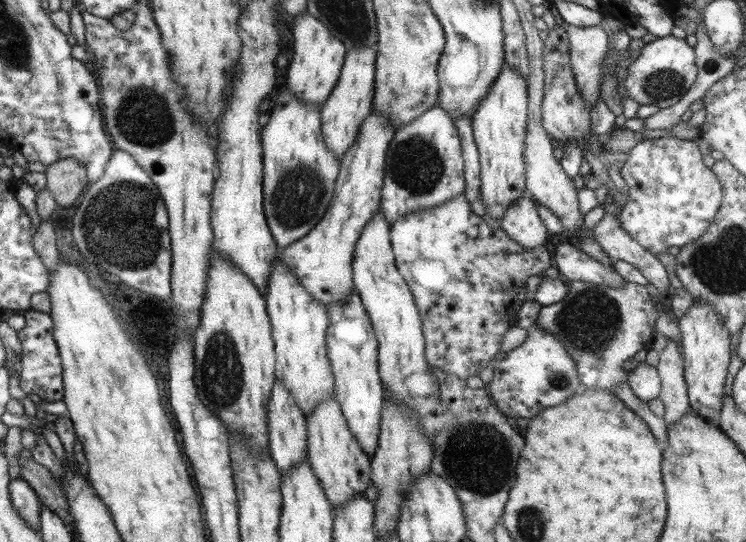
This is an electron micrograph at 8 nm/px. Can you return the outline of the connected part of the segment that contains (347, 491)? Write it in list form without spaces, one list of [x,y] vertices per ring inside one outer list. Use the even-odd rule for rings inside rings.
[[[334,396],[323,400],[307,418],[307,435],[307,461],[333,509],[365,492],[371,484],[371,459],[358,446]]]

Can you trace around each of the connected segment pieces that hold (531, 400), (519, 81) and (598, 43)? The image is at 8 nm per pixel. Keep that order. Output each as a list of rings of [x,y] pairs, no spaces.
[[[539,327],[528,332],[522,345],[508,352],[502,361],[492,363],[494,378],[486,385],[493,403],[512,423],[518,418],[534,418],[545,408],[564,404],[584,389],[574,359],[555,334]]]
[[[504,62],[496,83],[482,99],[478,111],[472,115],[473,137],[479,150],[481,164],[481,199],[486,214],[500,222],[506,209],[510,208],[526,192],[525,138],[528,124],[527,80],[516,69]]]
[[[566,23],[570,42],[570,66],[574,80],[590,113],[601,96],[602,63],[610,44],[607,32],[601,27],[576,27]]]

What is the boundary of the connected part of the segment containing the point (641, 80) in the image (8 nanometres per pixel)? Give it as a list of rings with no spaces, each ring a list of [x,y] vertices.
[[[673,35],[645,44],[625,67],[623,85],[628,90],[630,98],[639,105],[656,106],[659,110],[669,108],[682,100],[698,75],[695,64],[696,51],[697,47],[692,47],[685,39],[680,40]]]

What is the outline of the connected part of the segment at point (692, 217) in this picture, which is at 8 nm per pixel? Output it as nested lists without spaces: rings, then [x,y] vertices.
[[[672,136],[644,139],[627,152],[628,157],[621,168],[622,178],[628,186],[628,197],[618,218],[620,226],[644,250],[655,256],[668,251],[670,246],[681,248],[701,238],[720,210],[724,197],[722,186],[712,168],[702,161],[702,153],[696,141],[697,138],[686,140]]]

